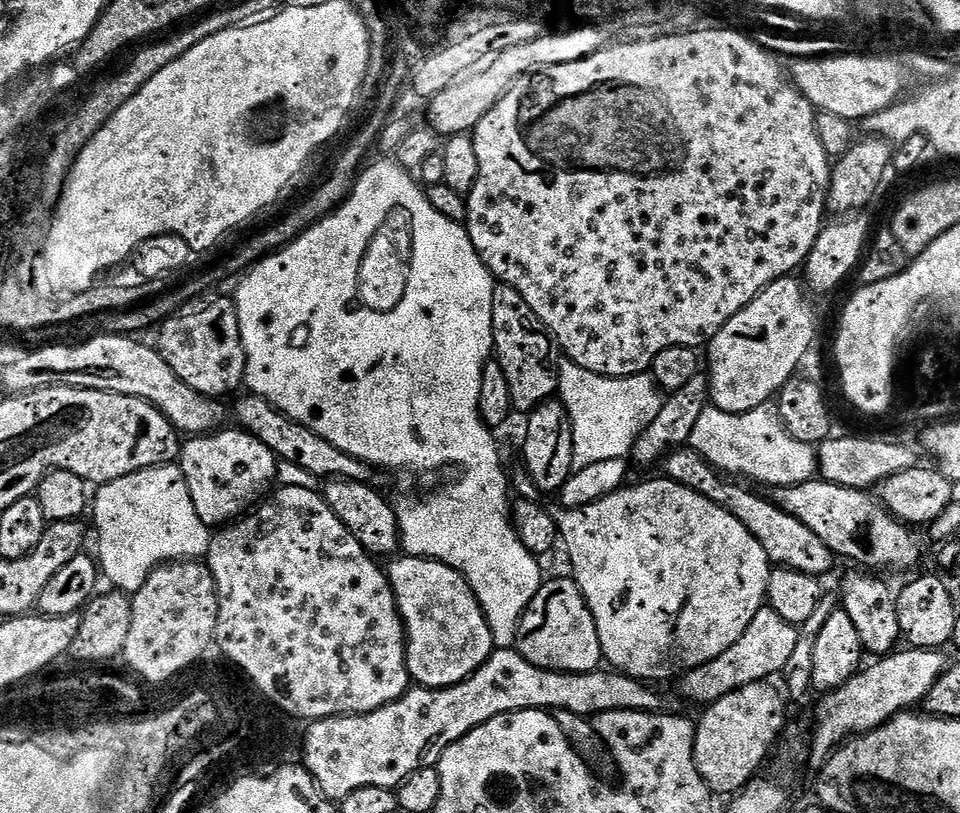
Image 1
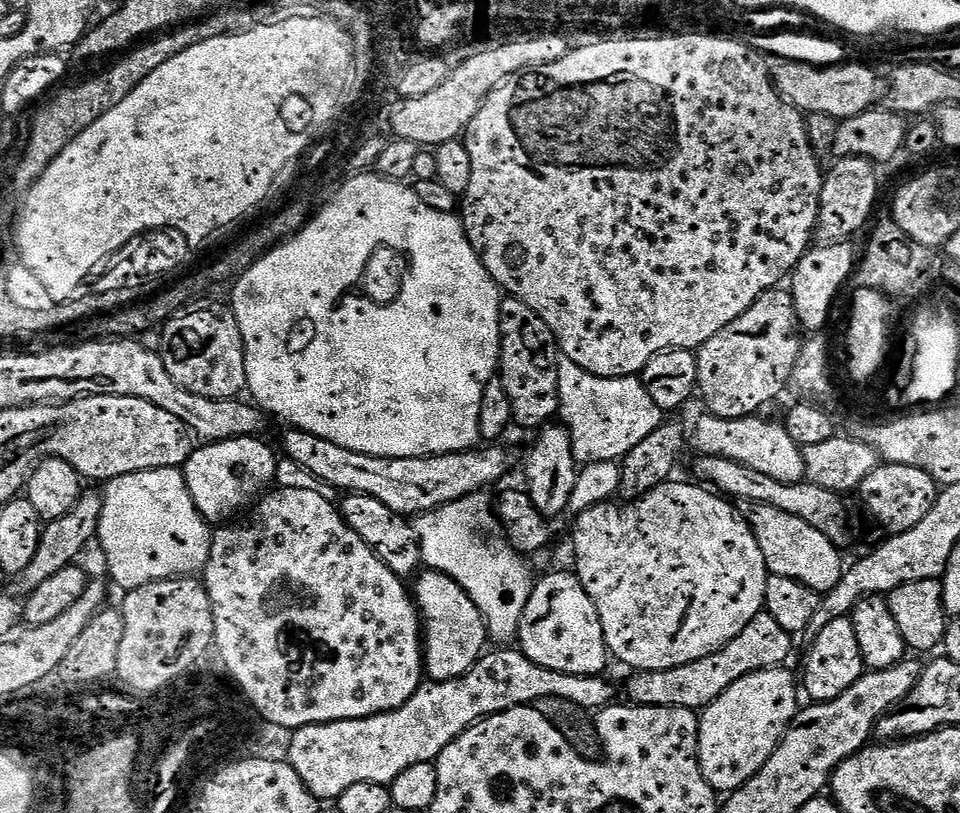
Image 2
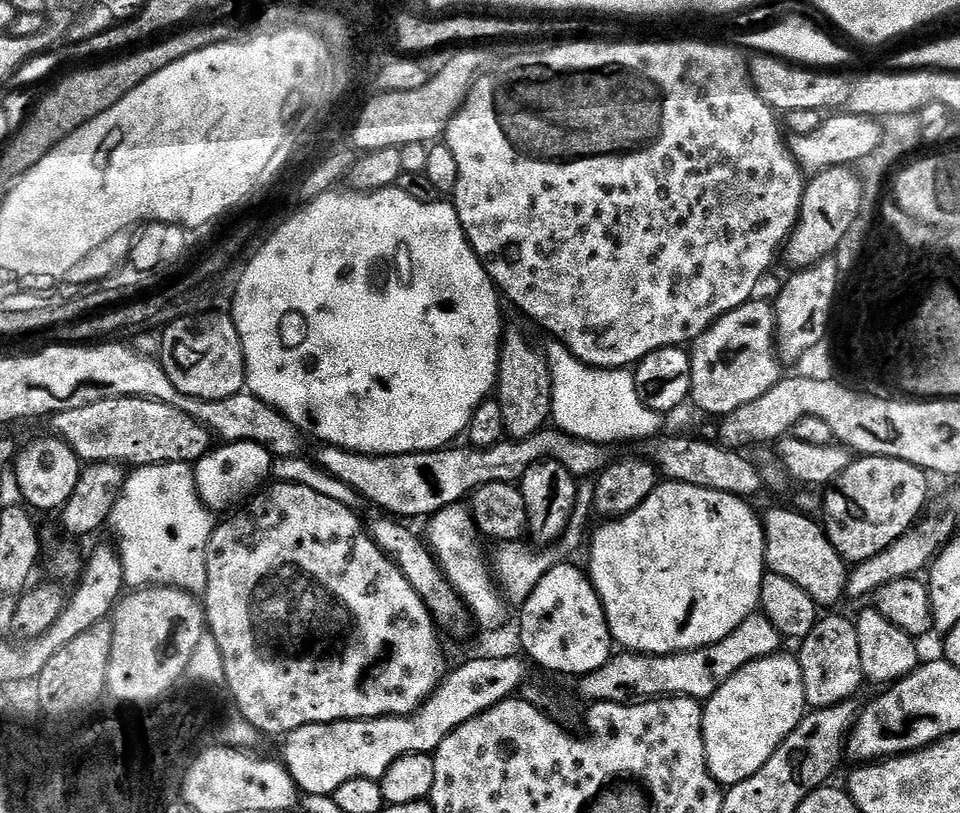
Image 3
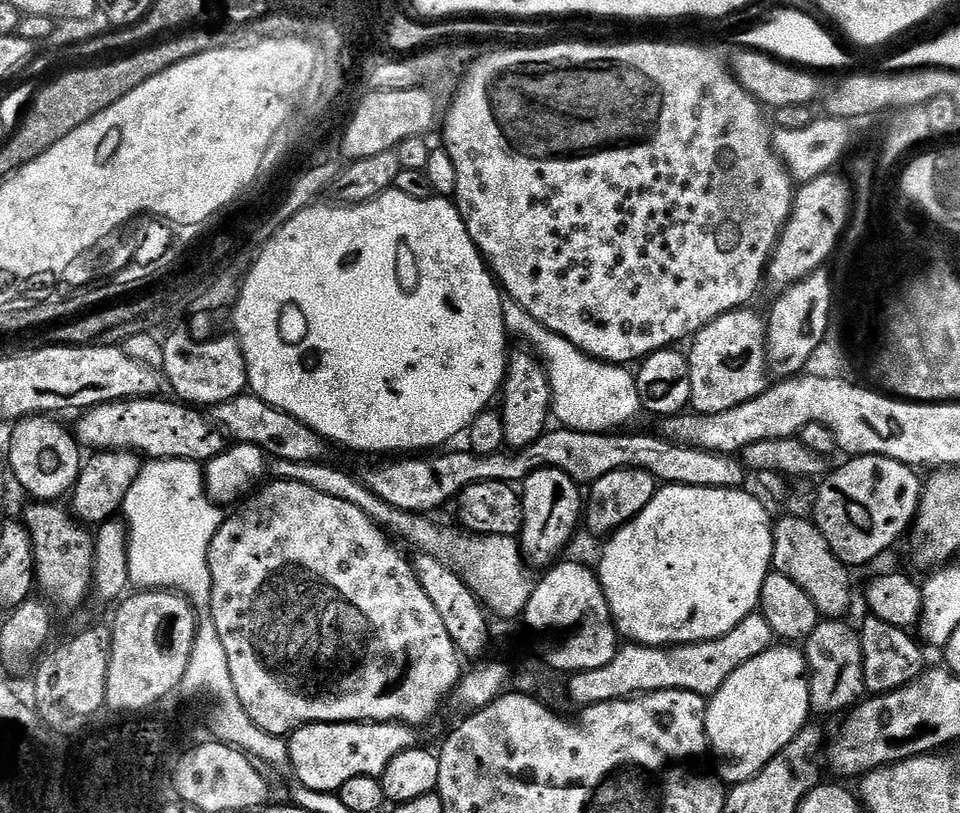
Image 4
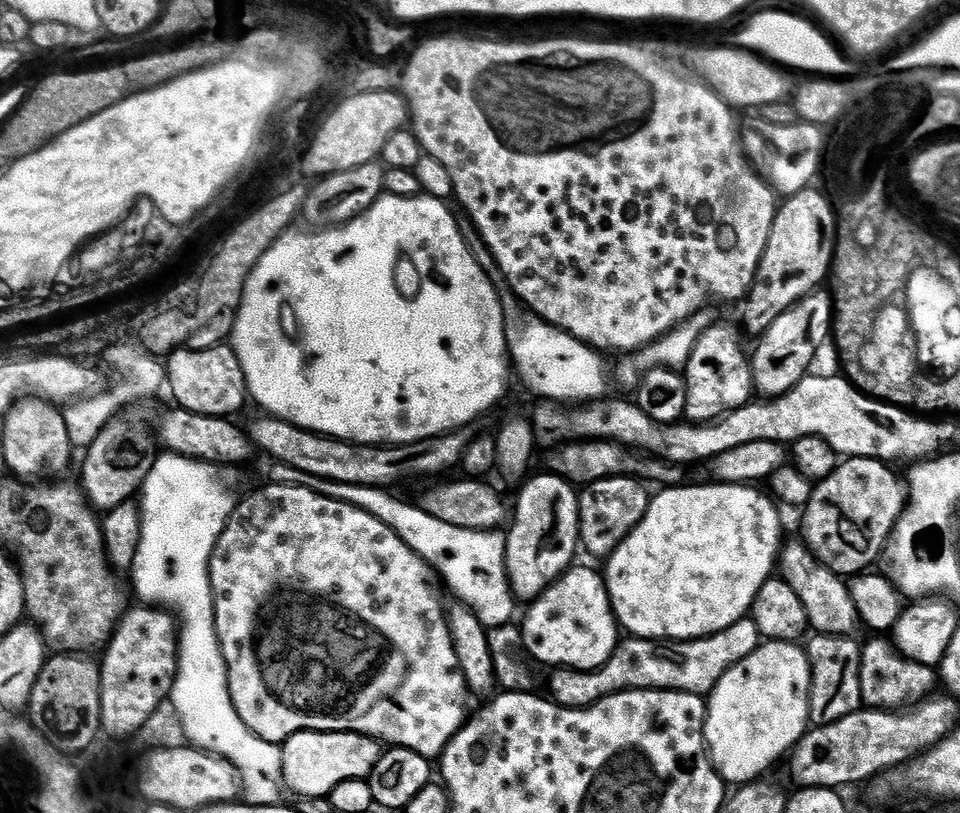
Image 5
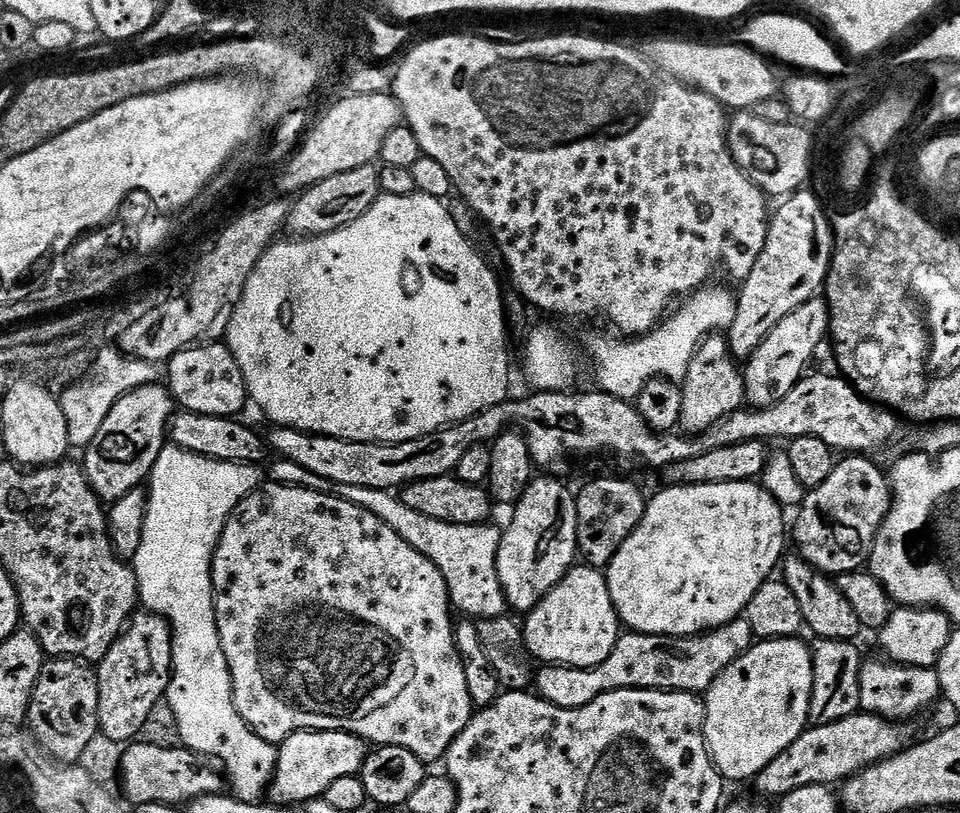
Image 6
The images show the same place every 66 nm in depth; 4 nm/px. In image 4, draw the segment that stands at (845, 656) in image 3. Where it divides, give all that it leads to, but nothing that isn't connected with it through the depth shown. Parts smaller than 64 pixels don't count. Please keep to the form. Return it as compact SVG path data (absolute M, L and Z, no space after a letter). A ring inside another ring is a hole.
M840 618L821 619L820 625L803 641L804 663L808 666L808 689L812 712L820 716L841 714L861 703L865 695L864 675L862 674L862 646L860 633L855 627L844 624Z

